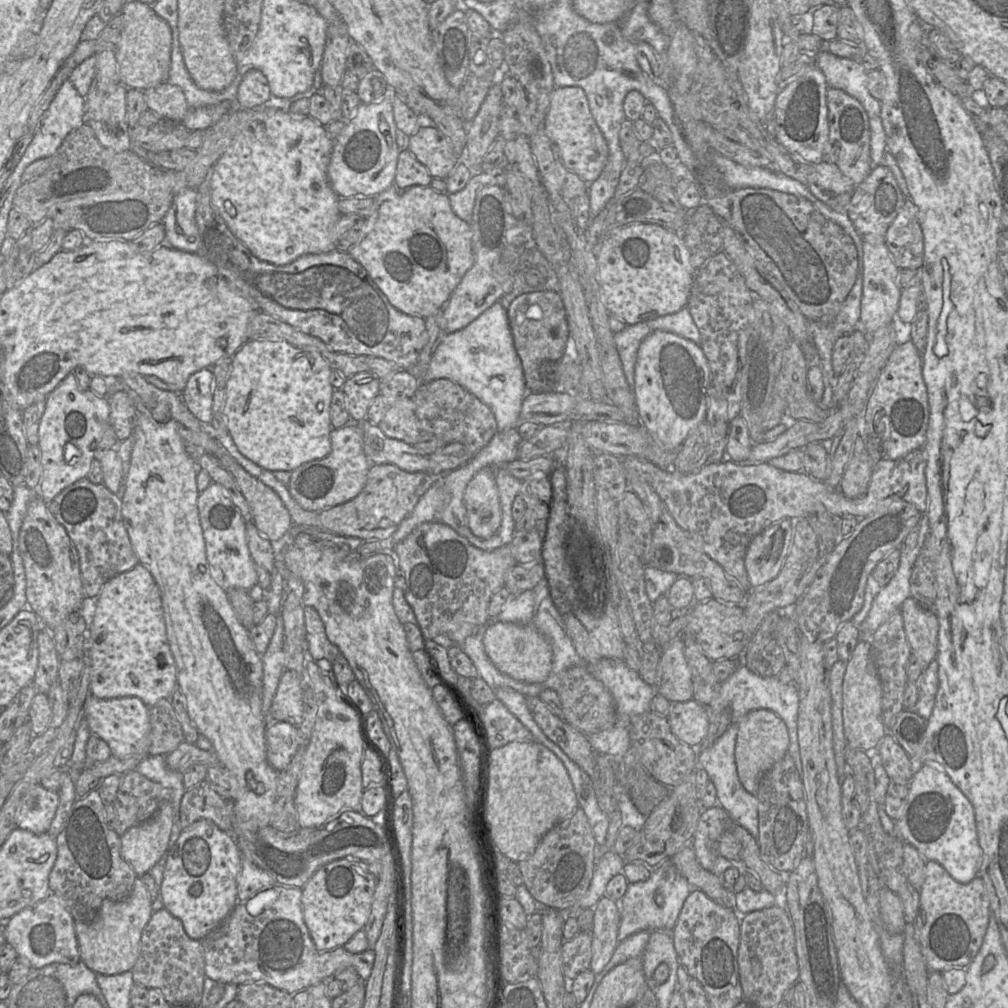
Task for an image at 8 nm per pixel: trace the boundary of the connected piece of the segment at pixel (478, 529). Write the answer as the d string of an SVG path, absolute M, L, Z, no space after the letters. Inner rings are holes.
M483 468L472 477L464 492L464 505L475 536L488 539L495 535L502 520L495 468Z

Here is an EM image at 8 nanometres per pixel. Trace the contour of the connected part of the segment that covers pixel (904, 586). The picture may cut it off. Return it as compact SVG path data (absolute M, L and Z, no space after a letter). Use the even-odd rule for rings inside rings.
M922 514L917 529L916 547L911 551L900 549L900 562L895 575L887 585L880 588L875 596L867 617L860 626L860 630L864 634L873 634L892 614L901 610L903 602L910 596L910 577L913 567L929 534L926 514Z

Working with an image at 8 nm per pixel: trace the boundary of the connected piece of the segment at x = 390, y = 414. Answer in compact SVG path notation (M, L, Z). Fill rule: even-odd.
M413 397L404 398L388 406L378 426L387 437L414 445L422 430Z

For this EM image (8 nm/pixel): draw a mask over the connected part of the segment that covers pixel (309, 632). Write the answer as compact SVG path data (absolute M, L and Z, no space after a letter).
M304 606L304 620L308 651L313 660L325 658L332 662L341 652L328 639L318 612L311 606Z

